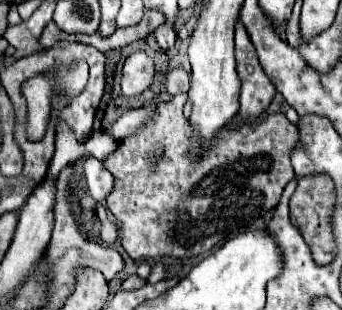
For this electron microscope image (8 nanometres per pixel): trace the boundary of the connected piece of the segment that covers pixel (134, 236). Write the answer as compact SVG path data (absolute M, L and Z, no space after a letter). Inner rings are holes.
M180 93L166 103L158 103L154 115L134 135L118 141L116 151L110 153L108 159L104 159L104 167L114 175L114 189L106 197L106 207L114 215L122 247L132 259L160 259L164 255L182 259L190 255L206 255L218 243L236 235L242 229L248 229L254 219L274 209L286 183L294 179L294 171L290 165L290 149L296 143L296 125L290 123L284 113L268 115L256 125L244 123L238 129L224 129L208 155L200 163L190 163L190 125L182 113L186 97L186 93ZM162 143L164 157L152 173L148 169L148 161L154 147Z

